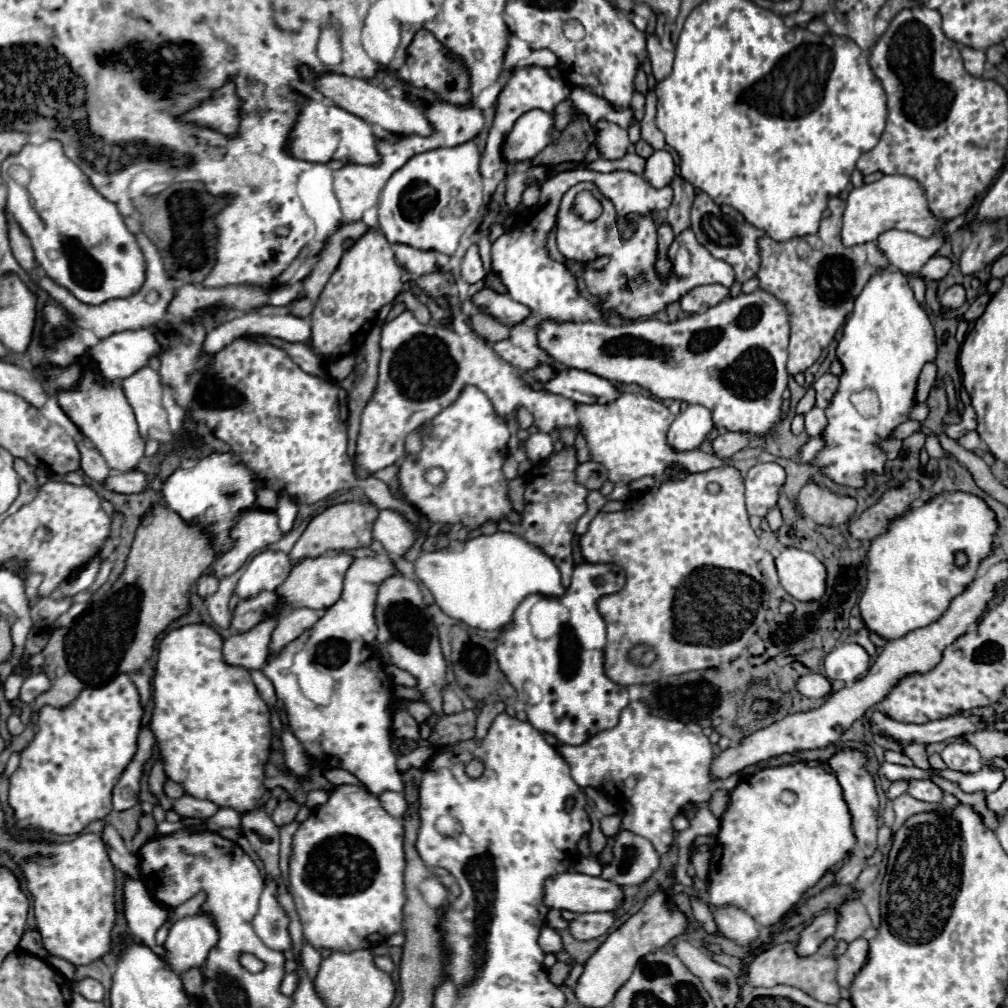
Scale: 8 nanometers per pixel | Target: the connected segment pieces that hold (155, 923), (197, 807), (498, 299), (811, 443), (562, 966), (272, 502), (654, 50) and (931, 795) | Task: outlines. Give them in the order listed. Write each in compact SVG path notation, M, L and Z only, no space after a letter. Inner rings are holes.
M128 880L124 888L124 916L128 920L128 928L134 936L138 936L154 954L164 956L164 946L154 942L156 930L166 922L166 908L152 900L146 886L140 880Z
M184 794L182 798L174 800L174 810L182 818L210 818L218 812L218 806L210 800L198 800L190 794Z
M482 288L474 298L472 302L480 308L486 308L488 312L494 314L494 318L502 320L504 324L518 324L520 320L524 320L528 316L528 308L510 300L508 294L498 294L490 288Z
M821 436L809 437L808 441L799 449L796 460L802 464L810 462L823 446L824 440Z
M556 962L556 964L548 970L548 978L550 978L556 986L560 986L560 984L564 982L566 974L570 972L570 968L572 968L570 962Z
M260 488L256 492L256 508L262 508L262 510L276 510L278 506L278 494L272 492L270 488Z
M656 36L648 38L648 60L652 64L652 74L656 78L656 82L664 80L664 76L668 76L668 72L672 72L672 64L674 64L674 52L668 52L660 46Z
M912 780L910 786L908 786L908 794L916 800L922 800L922 802L934 802L934 804L940 804L944 794L942 790L930 782L930 780Z

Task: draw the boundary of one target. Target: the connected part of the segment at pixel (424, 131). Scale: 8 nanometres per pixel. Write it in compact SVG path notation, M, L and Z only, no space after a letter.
M300 68L300 74L304 78L304 82L310 82L318 92L322 92L324 96L328 96L330 100L334 100L336 106L344 108L346 112L362 118L368 124L376 124L388 132L400 134L400 136L410 136L410 134L418 134L418 136L430 136L434 130L430 126L430 122L426 120L424 112L416 106L412 106L408 100L404 98L392 98L384 88L376 86L374 82L368 80L360 80L360 78L348 78L348 76L338 76L338 74L324 74L324 76L316 76L312 74L308 68Z

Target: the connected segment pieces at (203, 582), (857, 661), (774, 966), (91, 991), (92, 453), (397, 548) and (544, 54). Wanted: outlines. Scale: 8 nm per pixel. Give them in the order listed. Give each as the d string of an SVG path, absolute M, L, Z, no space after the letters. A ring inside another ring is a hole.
M206 572L206 574L202 574L200 578L198 578L198 584L196 584L196 592L198 592L198 596L210 596L210 594L214 594L218 590L218 578L212 574L212 572Z
M842 644L836 646L824 660L824 670L828 680L842 680L846 684L858 680L862 674L866 674L870 666L870 656L866 650L858 644Z
M828 938L816 954L800 958L794 952L794 944L792 942L784 942L778 946L772 946L770 950L764 950L760 956L756 956L750 966L748 966L748 974L746 974L746 982L750 986L762 986L762 988L772 988L778 984L786 984L786 986L794 986L802 992L806 992L808 996L812 996L818 1002L824 1004L838 1004L840 1000L840 986L836 982L836 958L834 958L834 946L836 940Z
M86 977L84 980L74 982L74 992L82 994L84 998L92 1001L102 1001L105 996L105 989L96 980Z
M78 444L78 448L80 448L80 456L82 456L80 468L84 470L84 474L90 476L92 480L104 484L110 470L108 470L108 464L104 464L104 458L100 456L100 452L96 452L96 448L90 448L84 444Z
M380 510L372 536L384 546L390 556L406 556L416 542L414 528L394 510Z
M534 50L528 58L520 60L516 66L518 68L528 68L528 66L540 66L540 68L552 68L558 64L558 58L548 52L548 50Z

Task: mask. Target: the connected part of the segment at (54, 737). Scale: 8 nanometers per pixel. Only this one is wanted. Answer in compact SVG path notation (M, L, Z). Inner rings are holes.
M120 674L102 688L84 688L66 708L44 706L38 712L38 732L28 748L20 754L20 766L10 776L8 804L14 810L14 824L28 832L80 834L92 820L106 818L112 810L110 796L120 774L136 752L142 706L136 686L128 674Z

